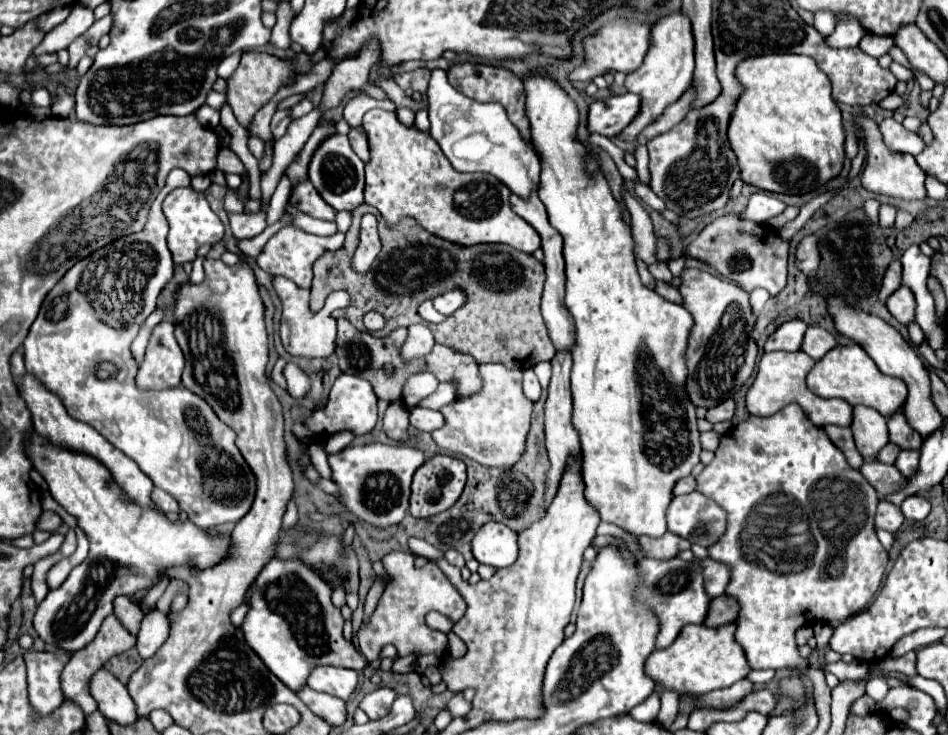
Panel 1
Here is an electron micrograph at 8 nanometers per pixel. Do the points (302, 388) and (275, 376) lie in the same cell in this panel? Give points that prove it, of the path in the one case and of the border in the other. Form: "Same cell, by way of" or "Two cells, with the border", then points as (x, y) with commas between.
Two cells, with the border (287, 362), (283, 370), (283, 374), (287, 382), (287, 389)

